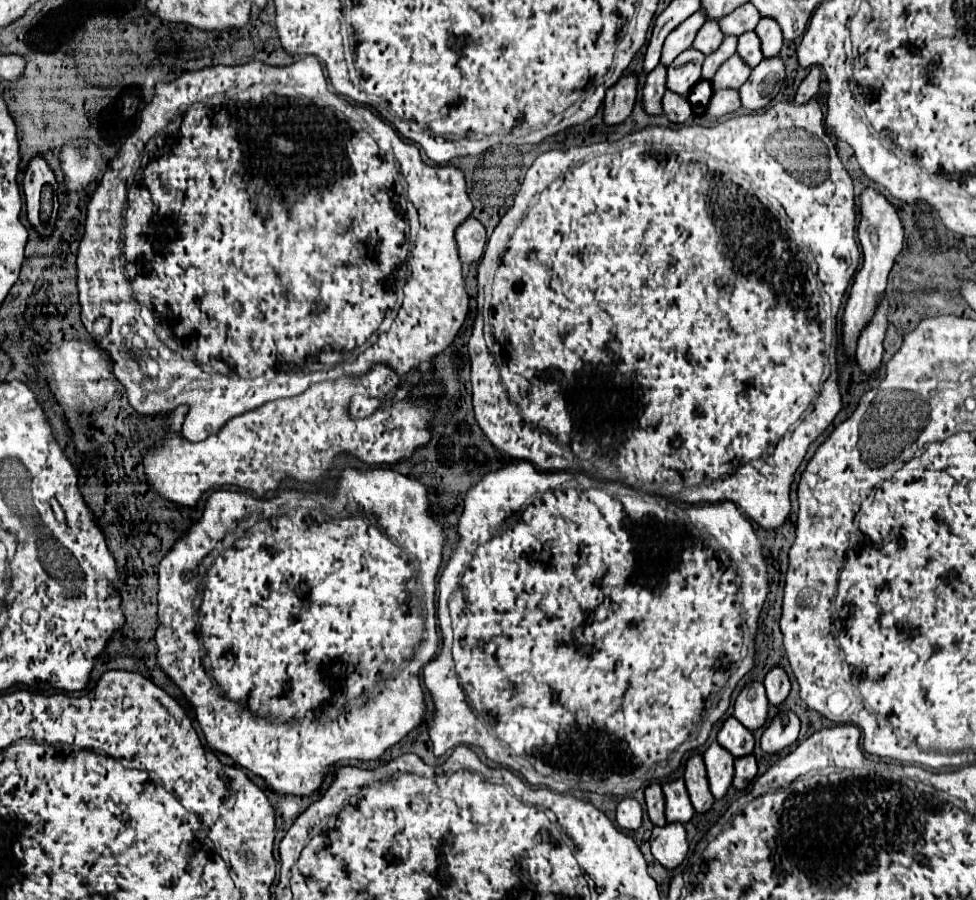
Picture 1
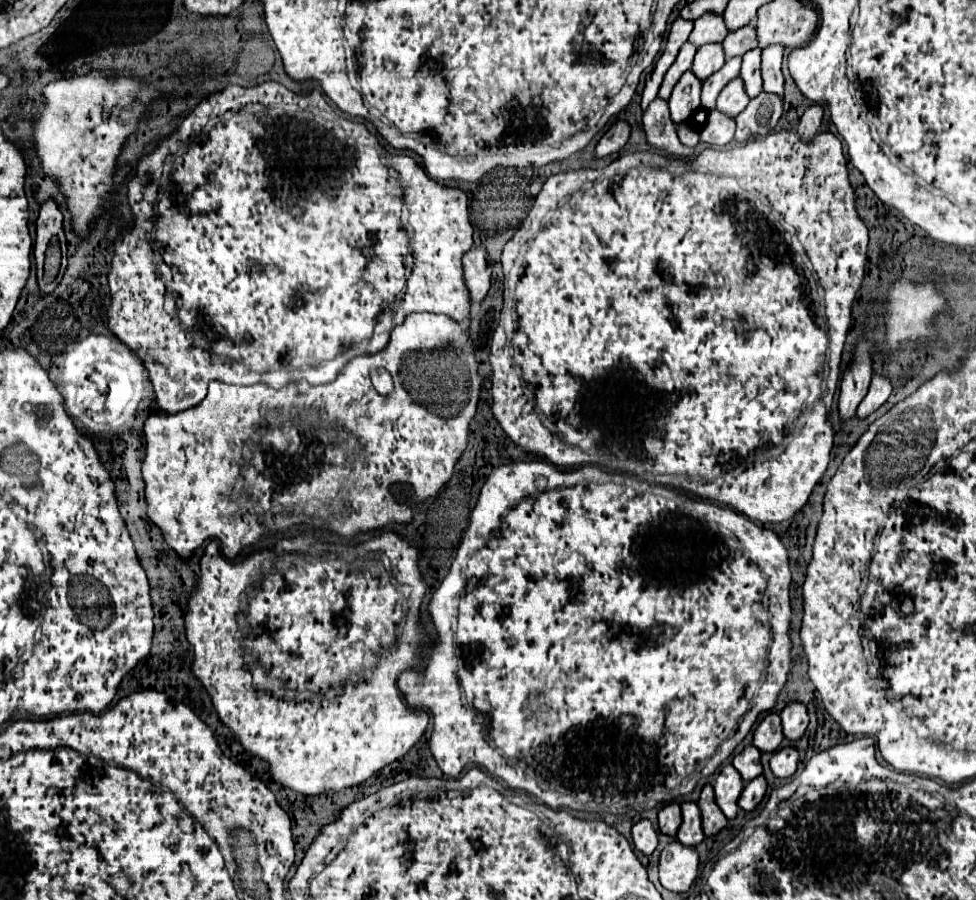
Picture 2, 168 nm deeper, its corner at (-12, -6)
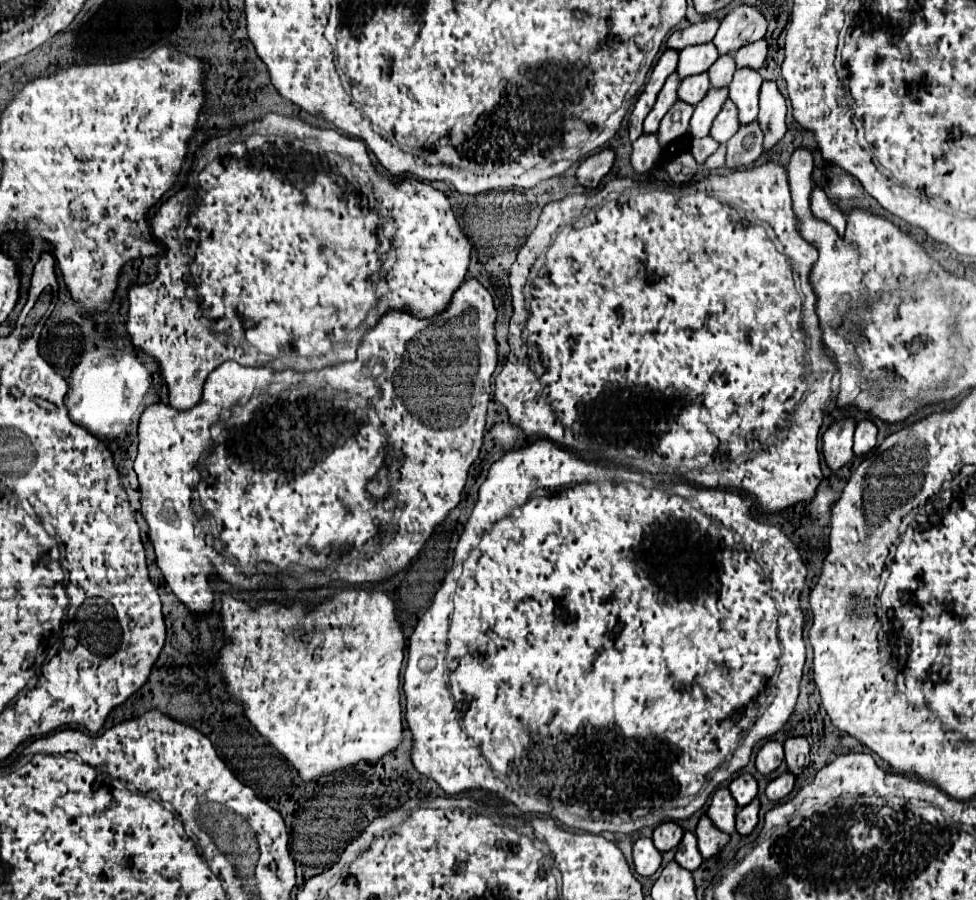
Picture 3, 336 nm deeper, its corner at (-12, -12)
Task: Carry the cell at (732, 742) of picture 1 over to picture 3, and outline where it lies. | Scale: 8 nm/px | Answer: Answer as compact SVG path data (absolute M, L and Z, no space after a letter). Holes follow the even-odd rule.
M740 774L730 782L730 792L732 792L734 800L738 802L738 806L746 806L756 798L758 784L752 774Z

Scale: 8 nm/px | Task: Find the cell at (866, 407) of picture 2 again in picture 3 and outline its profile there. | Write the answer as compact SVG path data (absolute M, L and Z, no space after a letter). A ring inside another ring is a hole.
M860 420L856 424L856 434L854 434L854 454L866 454L876 446L876 434L878 428L872 420Z

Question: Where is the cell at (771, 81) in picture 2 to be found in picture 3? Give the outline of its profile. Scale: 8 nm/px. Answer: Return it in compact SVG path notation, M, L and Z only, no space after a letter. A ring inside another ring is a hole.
M764 80L760 88L760 112L756 120L764 130L764 150L768 150L786 132L786 100L772 80Z

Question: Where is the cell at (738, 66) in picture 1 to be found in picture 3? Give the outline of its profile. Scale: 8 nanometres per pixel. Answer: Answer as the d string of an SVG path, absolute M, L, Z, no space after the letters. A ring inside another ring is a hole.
M728 98L728 100L724 102L720 114L716 116L710 134L712 134L712 138L716 138L718 142L724 144L724 142L728 142L728 140L734 136L734 132L736 132L738 128L740 128L740 126L738 126L738 110L734 108L734 102Z

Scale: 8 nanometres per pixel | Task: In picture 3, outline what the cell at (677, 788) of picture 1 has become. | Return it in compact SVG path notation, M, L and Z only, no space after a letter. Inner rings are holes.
M690 830L684 832L684 838L678 844L678 852L676 852L674 860L686 870L696 870L702 864L702 856L698 852L698 840L696 840L694 832L690 832Z

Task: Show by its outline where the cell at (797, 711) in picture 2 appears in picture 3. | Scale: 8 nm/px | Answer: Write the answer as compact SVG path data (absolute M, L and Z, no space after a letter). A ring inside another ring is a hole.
M792 736L784 742L784 754L786 754L786 764L788 764L788 770L798 776L802 772L804 766L808 766L810 762L810 744L806 738L802 736Z

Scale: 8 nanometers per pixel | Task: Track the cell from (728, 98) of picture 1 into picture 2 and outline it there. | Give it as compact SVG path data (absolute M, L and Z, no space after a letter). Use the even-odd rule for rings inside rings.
M718 110L708 114L706 126L700 132L700 142L708 144L708 146L716 146L722 148L726 144L732 142L734 138L734 120L726 118L724 114L718 114Z

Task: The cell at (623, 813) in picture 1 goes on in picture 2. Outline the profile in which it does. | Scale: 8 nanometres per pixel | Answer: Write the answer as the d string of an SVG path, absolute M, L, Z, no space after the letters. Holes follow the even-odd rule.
M640 820L640 822L634 824L634 828L632 828L632 840L634 840L636 850L640 850L644 856L650 856L656 850L656 846L658 846L658 834L652 828L650 820Z

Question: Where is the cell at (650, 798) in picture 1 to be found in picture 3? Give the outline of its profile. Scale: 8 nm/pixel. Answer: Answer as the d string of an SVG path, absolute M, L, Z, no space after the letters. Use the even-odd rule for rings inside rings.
M662 822L660 826L654 828L652 840L654 840L654 846L660 852L666 852L666 850L672 850L672 848L676 848L680 844L682 834L684 834L684 830L682 830L680 824L676 824L676 822Z

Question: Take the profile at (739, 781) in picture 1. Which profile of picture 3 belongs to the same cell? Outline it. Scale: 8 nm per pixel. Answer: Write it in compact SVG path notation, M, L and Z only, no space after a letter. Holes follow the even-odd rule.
M754 798L750 804L746 804L746 808L740 808L736 814L736 830L746 836L754 830L754 826L758 824L758 810L760 810L760 800Z

